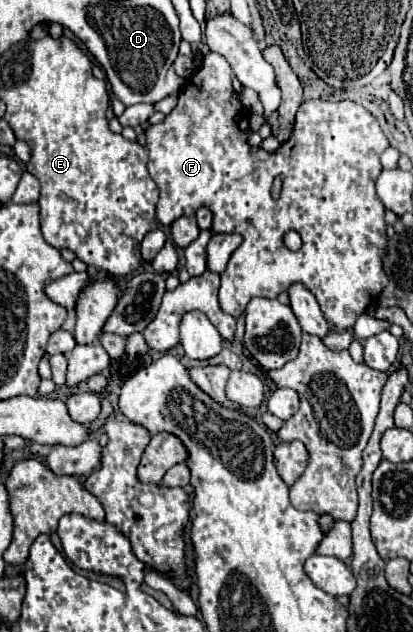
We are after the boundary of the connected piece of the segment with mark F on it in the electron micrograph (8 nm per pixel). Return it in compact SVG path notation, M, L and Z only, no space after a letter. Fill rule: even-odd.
M208 52L204 58L202 58L202 64L200 68L188 78L188 84L184 86L184 90L180 92L178 96L178 104L176 108L166 114L166 118L160 122L160 124L154 124L154 126L148 126L148 130L145 130L146 148L150 152L150 160L148 160L147 168L150 170L150 176L152 180L156 182L156 186L160 188L160 200L156 204L156 218L160 222L174 222L178 216L190 216L192 212L196 212L198 208L206 206L212 214L214 214L214 220L212 220L212 234L240 234L244 238L244 242L236 248L236 252L231 255L227 267L222 274L220 274L220 306L226 314L230 314L232 318L240 318L242 312L244 312L244 306L250 302L250 298L254 296L262 296L262 298L278 298L280 292L286 292L292 284L302 284L304 288L308 288L320 308L322 308L322 314L328 322L332 322L338 330L348 330L354 326L356 318L360 314L364 314L364 310L378 298L380 290L388 284L388 276L384 274L384 268L382 268L382 260L384 260L384 254L388 254L388 236L386 236L386 222L384 222L384 206L374 190L374 182L376 178L380 176L382 172L382 164L380 164L380 154L388 148L388 140L378 124L378 120L360 104L352 102L352 100L340 100L340 106L336 106L336 102L328 102L328 100L306 100L302 102L302 106L298 108L296 112L296 122L294 122L294 128L292 128L292 134L290 138L274 152L252 152L250 150L250 144L248 144L248 136L250 136L250 126L248 126L248 118L250 118L250 112L240 104L240 96L238 92L232 88L232 68L228 64L228 60L216 52ZM278 174L284 174L284 184L282 184L282 194L278 200L272 198L270 194L270 188L272 188L272 182ZM288 230L296 230L300 236L302 236L302 248L298 252L292 252L288 250L280 236L286 234Z

